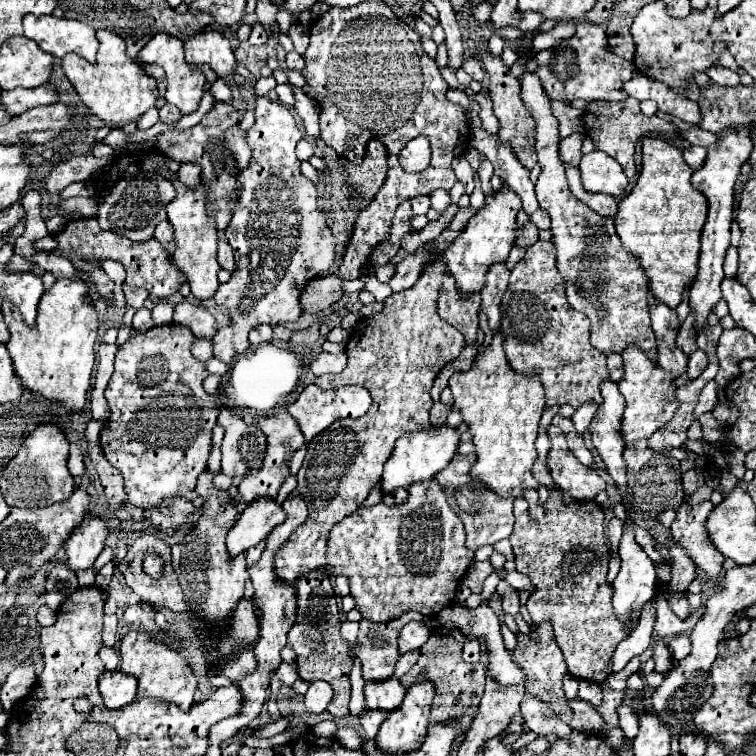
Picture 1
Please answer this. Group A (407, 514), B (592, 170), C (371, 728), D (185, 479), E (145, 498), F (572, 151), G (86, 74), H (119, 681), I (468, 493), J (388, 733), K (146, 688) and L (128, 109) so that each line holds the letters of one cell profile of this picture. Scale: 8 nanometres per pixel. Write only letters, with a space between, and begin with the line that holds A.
A
B
C
D E
F
G L
H
I
J
K

